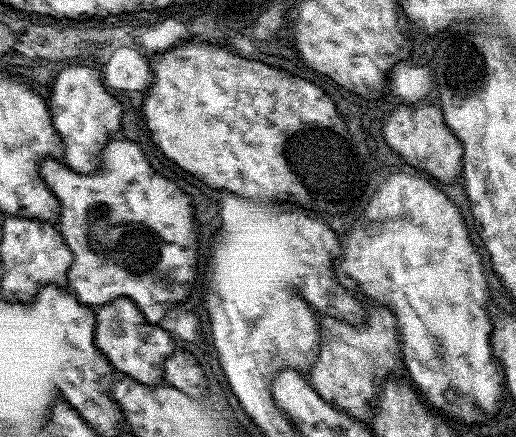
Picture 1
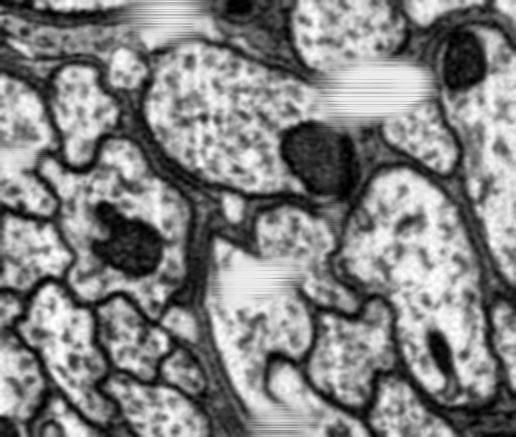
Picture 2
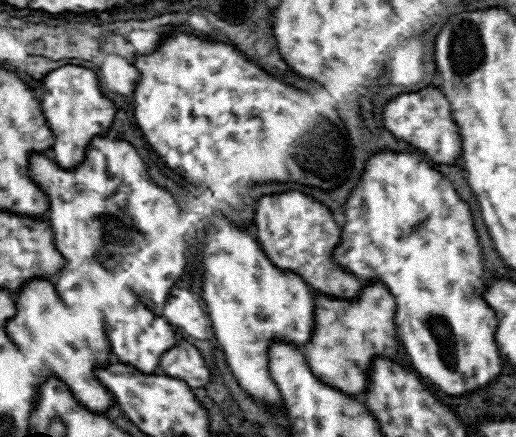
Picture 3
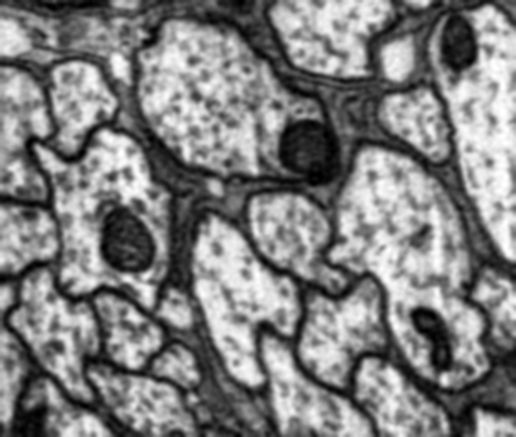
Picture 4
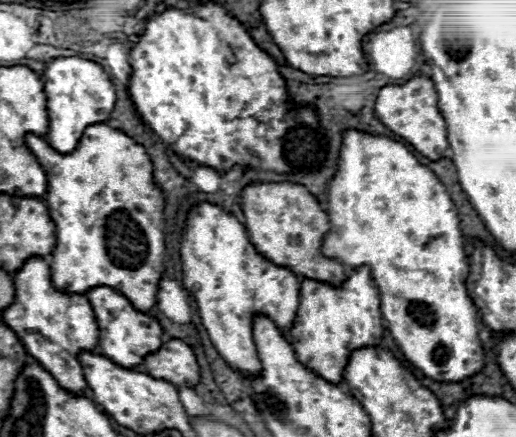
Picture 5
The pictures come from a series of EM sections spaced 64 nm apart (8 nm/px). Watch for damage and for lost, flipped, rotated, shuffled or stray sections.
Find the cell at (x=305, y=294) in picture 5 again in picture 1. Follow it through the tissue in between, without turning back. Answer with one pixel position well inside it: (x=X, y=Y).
(x=350, y=373)

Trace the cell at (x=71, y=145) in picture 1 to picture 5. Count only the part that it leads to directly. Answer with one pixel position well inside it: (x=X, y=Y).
(x=79, y=94)

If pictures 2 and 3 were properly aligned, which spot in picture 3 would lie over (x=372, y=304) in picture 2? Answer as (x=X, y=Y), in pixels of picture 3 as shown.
(x=377, y=299)

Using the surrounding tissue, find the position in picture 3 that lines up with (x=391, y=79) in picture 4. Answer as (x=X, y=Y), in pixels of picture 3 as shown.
(x=396, y=74)

